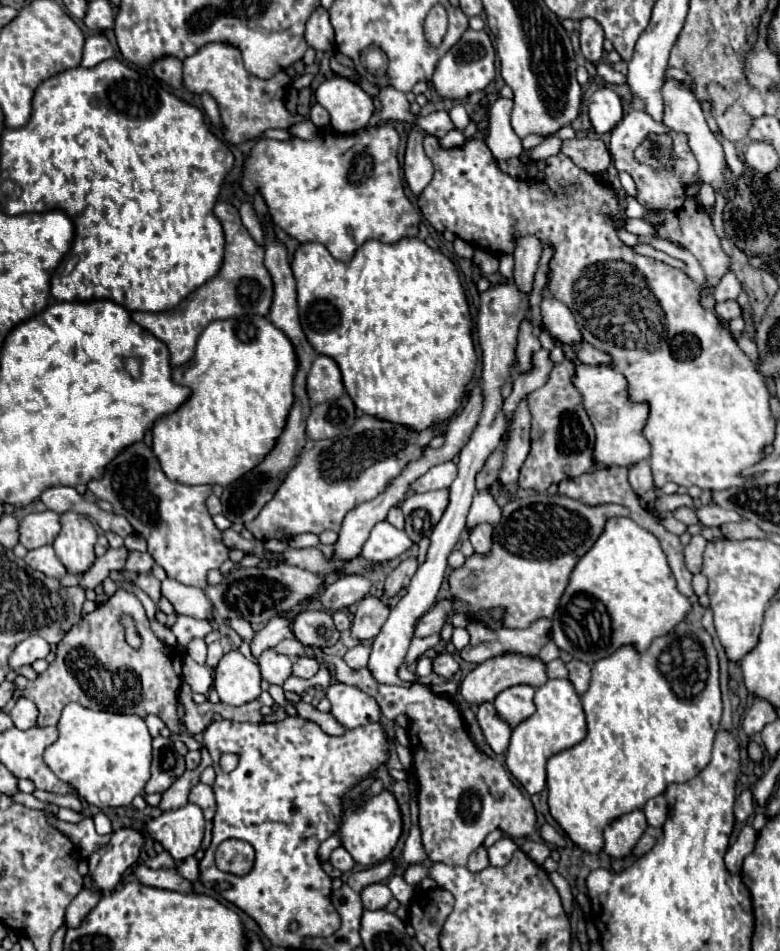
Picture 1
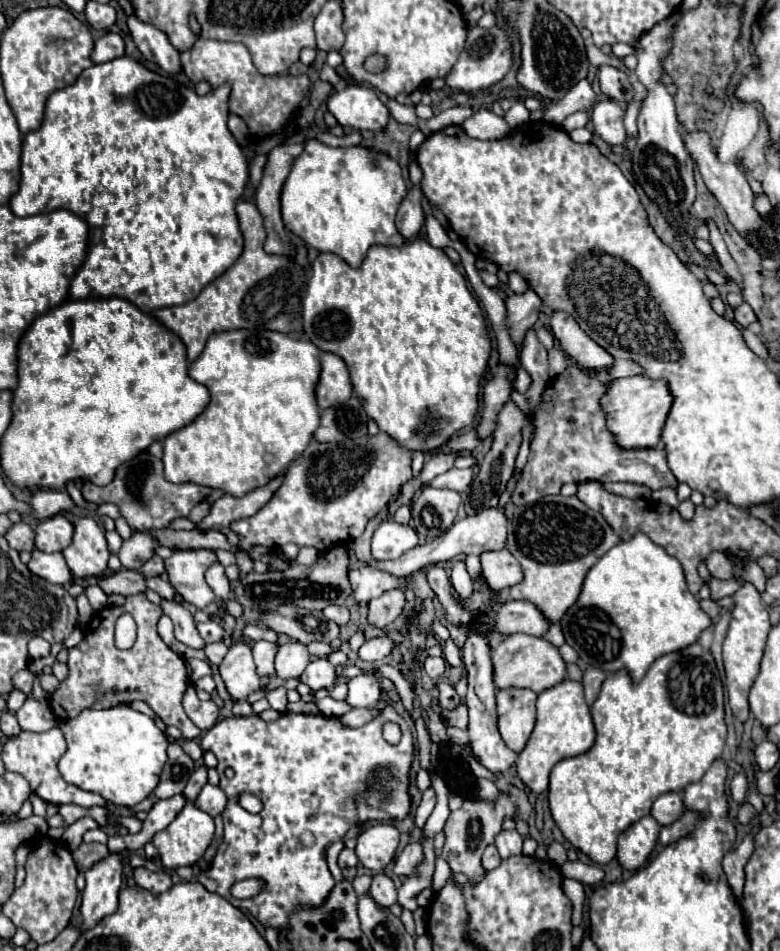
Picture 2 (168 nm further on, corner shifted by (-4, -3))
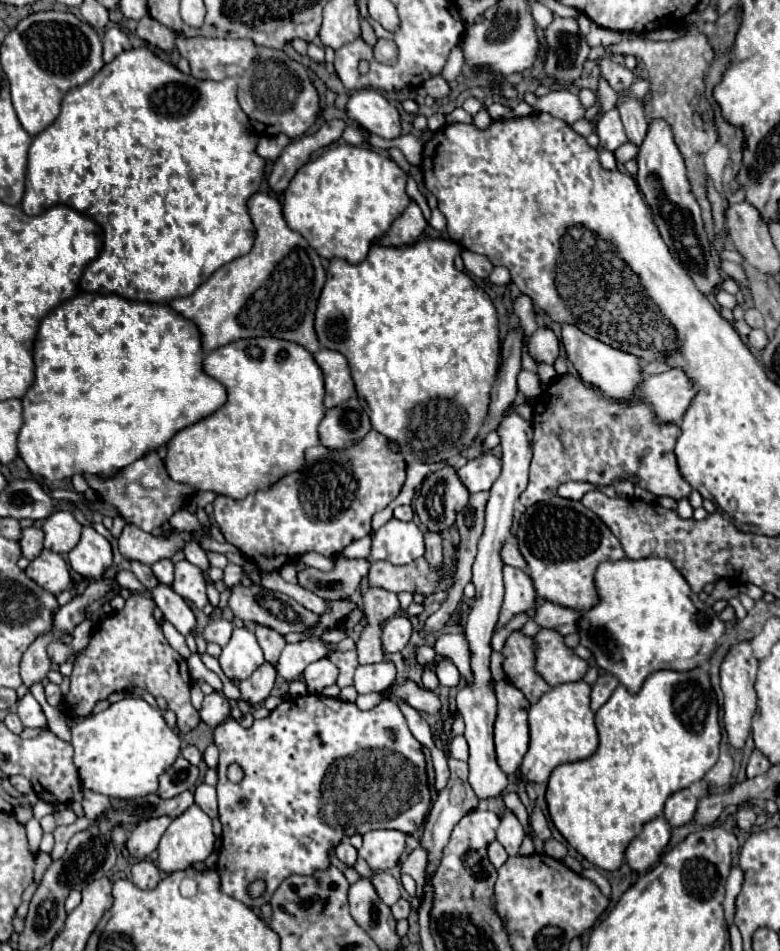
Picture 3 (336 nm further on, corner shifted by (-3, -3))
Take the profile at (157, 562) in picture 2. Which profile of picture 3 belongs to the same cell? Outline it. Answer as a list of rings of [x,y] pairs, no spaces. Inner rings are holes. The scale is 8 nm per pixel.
[[[160,560],[160,562],[156,562],[154,566],[152,566],[152,570],[154,570],[154,576],[158,578],[158,582],[162,582],[162,584],[172,584],[172,580],[174,580],[174,564],[172,564],[172,560]]]

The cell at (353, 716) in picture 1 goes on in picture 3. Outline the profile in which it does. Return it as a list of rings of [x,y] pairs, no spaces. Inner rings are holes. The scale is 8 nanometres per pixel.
[[[382,660],[370,666],[358,666],[354,676],[354,688],[358,694],[370,694],[370,692],[382,692],[388,686],[392,686],[396,678],[396,666],[390,660]]]

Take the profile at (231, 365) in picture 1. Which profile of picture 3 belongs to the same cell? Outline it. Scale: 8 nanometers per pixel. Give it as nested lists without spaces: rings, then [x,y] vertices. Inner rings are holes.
[[[250,338],[210,352],[204,358],[204,372],[226,386],[228,402],[212,416],[186,426],[168,442],[166,470],[172,480],[184,482],[194,490],[244,498],[252,492],[270,488],[284,478],[284,474],[304,468],[304,452],[320,444],[318,424],[324,418],[324,376],[306,348],[278,338]]]

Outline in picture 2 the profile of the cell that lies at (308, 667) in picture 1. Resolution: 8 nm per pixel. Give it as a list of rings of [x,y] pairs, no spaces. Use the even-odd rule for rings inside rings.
[[[315,658],[309,662],[309,666],[305,668],[299,680],[307,684],[311,690],[321,690],[333,686],[335,678],[337,678],[335,666],[327,658]]]

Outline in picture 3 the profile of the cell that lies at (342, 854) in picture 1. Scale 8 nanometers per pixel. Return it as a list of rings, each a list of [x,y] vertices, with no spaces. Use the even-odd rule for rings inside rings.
[[[344,838],[338,846],[336,846],[336,856],[338,856],[338,860],[340,862],[344,862],[346,866],[354,866],[354,862],[356,862],[356,858],[358,858],[358,854],[356,854],[356,848],[350,844],[350,840],[348,838]]]

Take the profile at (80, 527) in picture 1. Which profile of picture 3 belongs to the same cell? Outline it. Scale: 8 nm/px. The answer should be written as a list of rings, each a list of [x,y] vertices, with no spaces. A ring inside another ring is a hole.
[[[84,526],[82,538],[68,554],[70,566],[88,580],[100,580],[112,566],[112,546],[94,528]]]

